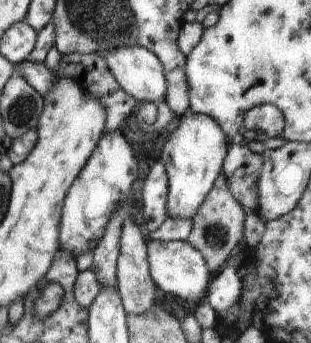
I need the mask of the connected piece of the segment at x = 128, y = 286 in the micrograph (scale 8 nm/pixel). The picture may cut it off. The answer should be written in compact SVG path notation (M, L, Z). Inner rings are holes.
M127 214L122 223L121 251L117 259L117 284L116 288L121 294L122 303L128 315L142 315L152 309L156 299L156 285L150 277L148 269L149 259L146 259L146 243L142 239L142 231L134 225L133 216Z

